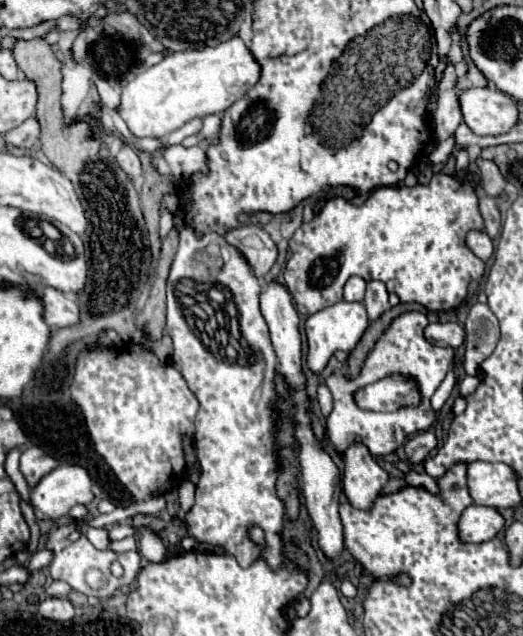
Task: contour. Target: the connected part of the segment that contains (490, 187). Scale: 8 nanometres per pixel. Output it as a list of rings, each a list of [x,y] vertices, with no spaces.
[[[476,159],[476,165],[480,167],[482,173],[482,183],[484,183],[484,191],[498,199],[504,193],[504,179],[498,171],[498,167],[492,161],[484,161],[484,159]]]

